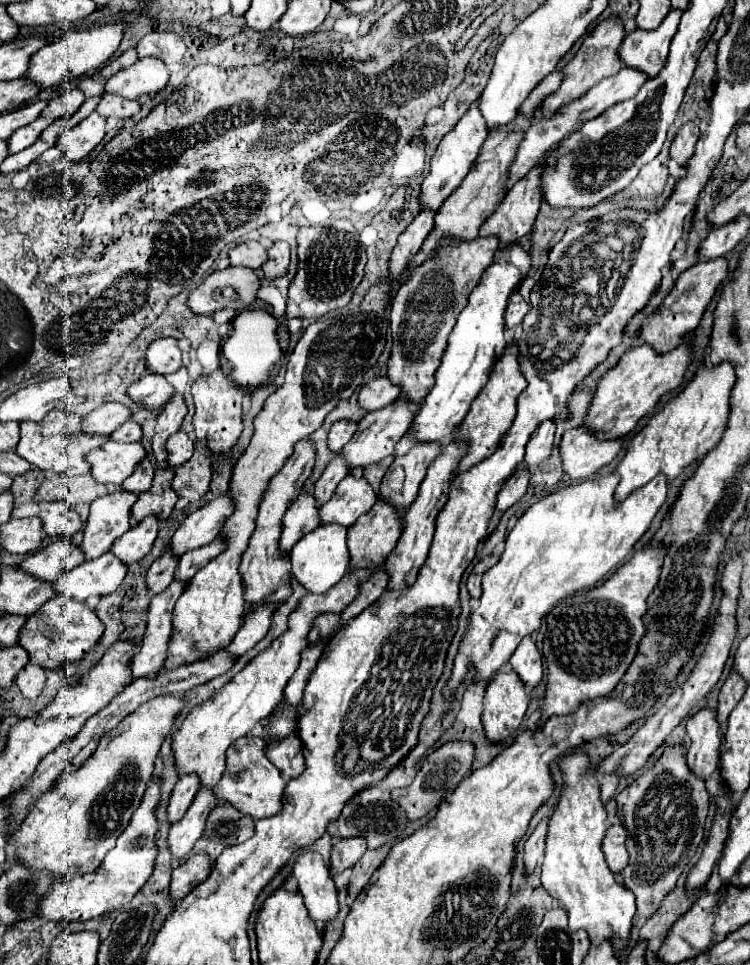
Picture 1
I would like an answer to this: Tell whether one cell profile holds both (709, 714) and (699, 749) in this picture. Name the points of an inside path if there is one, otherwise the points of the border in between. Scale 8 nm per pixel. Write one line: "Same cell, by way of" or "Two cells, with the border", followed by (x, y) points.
Same cell, by way of (699, 727)

